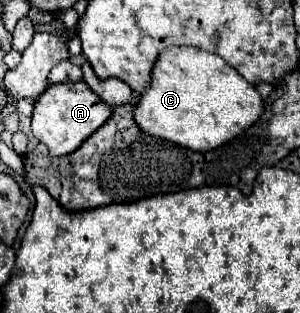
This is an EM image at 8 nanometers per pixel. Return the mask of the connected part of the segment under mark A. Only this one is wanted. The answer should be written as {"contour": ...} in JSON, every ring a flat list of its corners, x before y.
{"contour":[[85,81,77,83,55,83,45,89,45,93,35,101,31,117,31,133,39,143,47,145,51,155,73,153,87,137,91,137,105,121,111,117,111,109,97,97]]}

